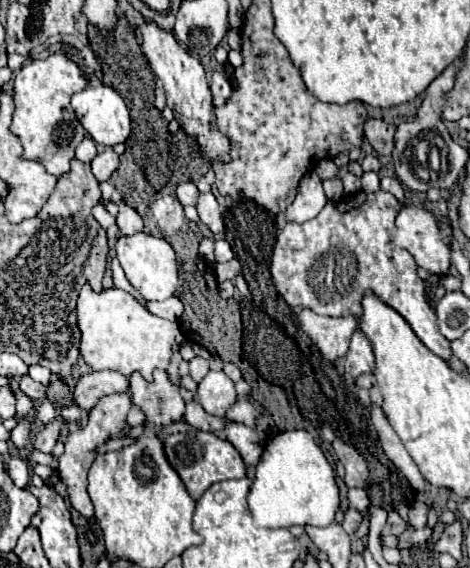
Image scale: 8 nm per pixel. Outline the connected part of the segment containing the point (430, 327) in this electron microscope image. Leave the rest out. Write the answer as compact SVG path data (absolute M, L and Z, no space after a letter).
M360 191L354 195L346 195L340 201L328 201L324 209L318 213L318 217L306 223L294 223L294 221L286 223L286 227L278 233L272 251L270 273L278 293L284 297L284 301L290 307L308 307L312 311L320 311L318 315L362 317L362 299L368 293L374 293L384 305L392 307L396 313L400 313L406 319L416 337L432 353L448 361L452 355L450 341L438 331L438 319L426 301L426 287L424 281L418 277L418 265L406 249L396 247L392 241L392 229L394 229L392 225L400 209L402 205L396 201L396 197L386 191L374 191L374 193Z

